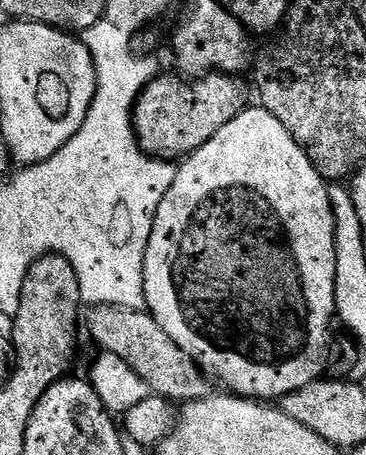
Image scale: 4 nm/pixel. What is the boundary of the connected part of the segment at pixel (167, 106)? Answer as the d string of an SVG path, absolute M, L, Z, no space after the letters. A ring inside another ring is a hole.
M213 72L185 80L179 73L171 73L153 77L151 84L141 92L132 110L132 124L144 153L153 158L180 160L202 148L202 144L222 132L234 116L249 109L250 86L243 82L243 77L234 74Z

